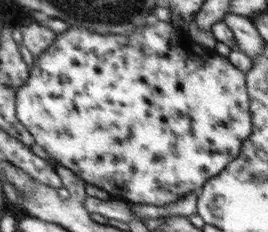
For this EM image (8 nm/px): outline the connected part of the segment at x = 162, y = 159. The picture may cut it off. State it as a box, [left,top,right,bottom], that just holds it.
[16,20,252,206]

